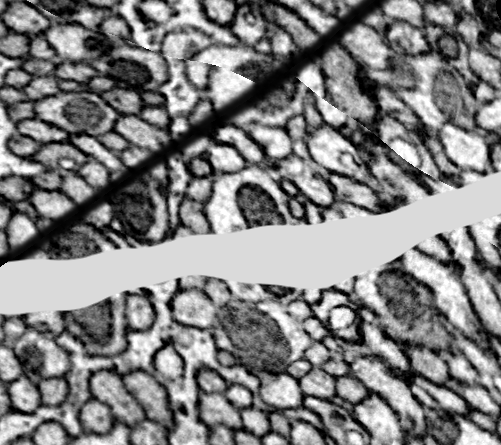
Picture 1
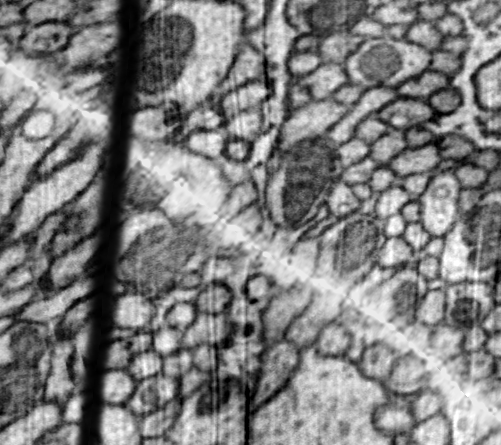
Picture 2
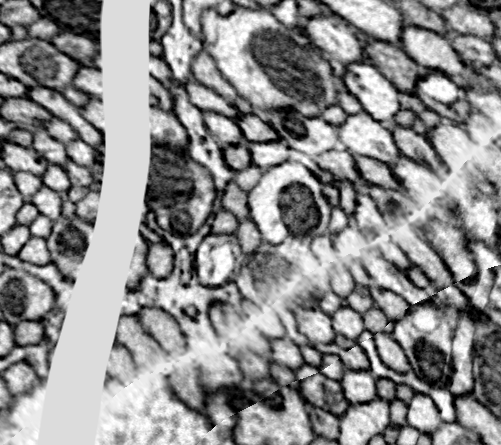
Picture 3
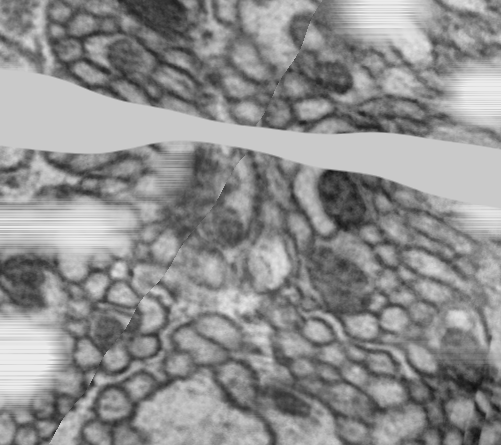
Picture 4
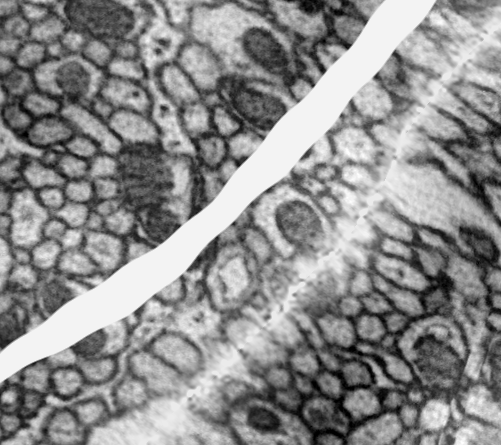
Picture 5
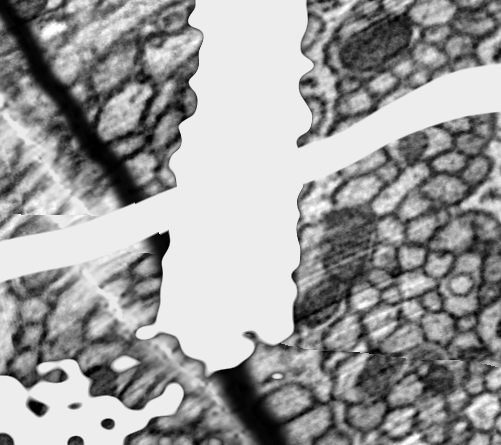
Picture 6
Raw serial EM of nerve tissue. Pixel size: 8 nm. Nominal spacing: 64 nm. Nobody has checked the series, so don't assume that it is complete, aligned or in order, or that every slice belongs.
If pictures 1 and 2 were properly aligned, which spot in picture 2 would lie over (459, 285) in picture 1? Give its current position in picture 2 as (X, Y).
(12, 213)

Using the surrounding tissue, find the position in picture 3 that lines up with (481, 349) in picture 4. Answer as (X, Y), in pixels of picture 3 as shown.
(443, 348)

